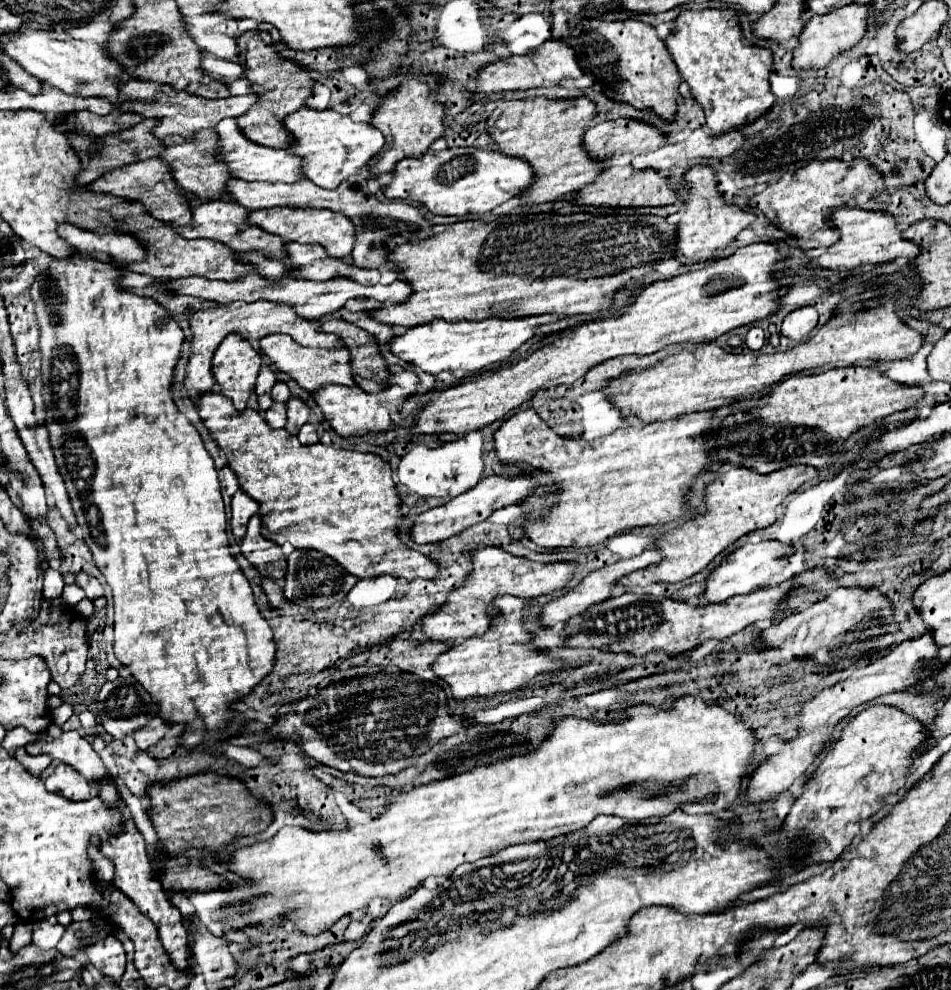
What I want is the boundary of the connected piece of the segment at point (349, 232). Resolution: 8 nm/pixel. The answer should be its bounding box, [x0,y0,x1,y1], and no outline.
[248,209,356,259]

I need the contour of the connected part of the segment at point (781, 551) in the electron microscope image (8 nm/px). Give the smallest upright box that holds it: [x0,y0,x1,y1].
[704,539,796,603]

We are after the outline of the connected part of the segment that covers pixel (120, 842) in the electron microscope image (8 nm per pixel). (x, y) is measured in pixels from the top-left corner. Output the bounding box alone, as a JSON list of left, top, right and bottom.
[98,783,190,969]

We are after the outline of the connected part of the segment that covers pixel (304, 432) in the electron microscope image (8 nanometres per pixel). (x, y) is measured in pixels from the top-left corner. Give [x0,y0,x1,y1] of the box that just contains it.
[298,423,318,445]

